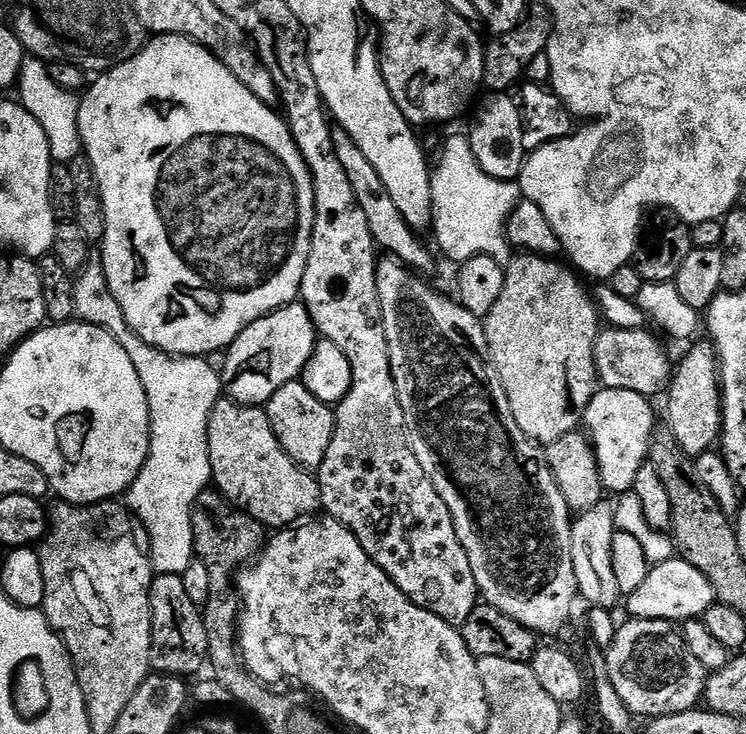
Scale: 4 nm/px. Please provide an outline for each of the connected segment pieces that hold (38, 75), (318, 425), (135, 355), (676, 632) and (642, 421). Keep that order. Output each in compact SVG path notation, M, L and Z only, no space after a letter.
M35 58L25 59L18 81L19 92L19 103L40 123L42 130L46 130L53 161L56 164L71 165L72 160L81 159L84 143L79 130L80 100L77 93L62 90L62 86L54 82L51 67L45 61Z
M292 380L282 386L282 390L274 390L268 399L266 411L282 450L290 454L292 461L305 470L320 469L336 433L333 405L314 398L314 394L310 394L310 390L300 380Z
M89 255L88 261L80 269L74 280L74 306L76 307L76 316L83 323L93 324L102 330L106 330L110 335L118 341L122 346L122 350L126 350L126 354L130 354L130 362L134 362L134 370L138 370L138 378L142 378L142 386L146 390L146 398L148 399L148 409L150 410L150 450L146 462L142 466L142 470L138 474L138 478L134 478L134 482L128 488L126 493L126 507L137 520L140 521L140 527L148 533L148 546L152 557L152 566L157 573L174 574L179 576L183 574L190 562L196 556L196 547L194 546L194 526L192 525L192 511L196 505L196 500L202 493L209 491L212 484L212 467L210 466L210 446L208 445L208 423L210 422L210 414L214 410L214 406L222 398L222 376L216 368L207 359L198 356L172 356L169 352L158 350L154 346L150 346L146 342L142 342L142 338L138 338L138 334L134 334L134 330L124 321L122 314L122 306L118 306L118 298L114 298L114 294L110 294L110 286L106 282L106 270L104 269L103 259L99 255Z
M628 618L617 627L614 642L606 649L610 679L622 702L636 718L682 714L704 699L709 672L690 654L683 631L671 620Z
M601 387L594 394L582 421L598 458L598 470L609 493L631 493L638 470L649 463L652 437L658 431L653 401L634 390Z

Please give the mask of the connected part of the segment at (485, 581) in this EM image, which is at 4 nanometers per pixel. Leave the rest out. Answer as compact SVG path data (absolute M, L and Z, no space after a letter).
M385 255L376 265L376 281L378 282L378 302L382 302L382 318L386 326L386 342L390 350L390 366L394 374L394 382L398 386L398 398L404 411L404 417L409 425L420 435L420 441L415 441L414 447L418 462L422 462L422 470L426 470L426 478L434 482L434 490L442 494L442 502L446 502L446 510L454 518L454 530L458 534L458 542L462 550L466 550L466 558L470 558L470 570L474 570L476 587L483 603L494 606L502 614L522 622L530 631L552 636L560 632L568 624L572 616L572 607L578 601L578 589L574 578L574 558L572 557L572 525L574 513L569 508L566 498L562 496L562 490L558 488L558 482L554 480L554 474L548 465L545 449L522 434L522 426L514 422L514 410L510 410L510 398L506 394L506 386L502 386L502 378L498 374L496 364L490 354L490 346L486 338L483 319L470 310L466 310L451 295L443 296L435 292L427 284L423 275L417 274L408 268L401 260L394 256Z

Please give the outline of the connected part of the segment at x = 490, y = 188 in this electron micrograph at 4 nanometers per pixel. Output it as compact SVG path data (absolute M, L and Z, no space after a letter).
M467 135L450 137L444 144L440 165L435 165L432 173L432 228L434 233L436 232L437 246L453 260L453 265L456 266L479 256L489 256L499 264L507 265L514 255L508 243L508 219L521 199L519 183L490 178L490 174L486 174L486 170L478 166L478 158L474 158L474 150Z

